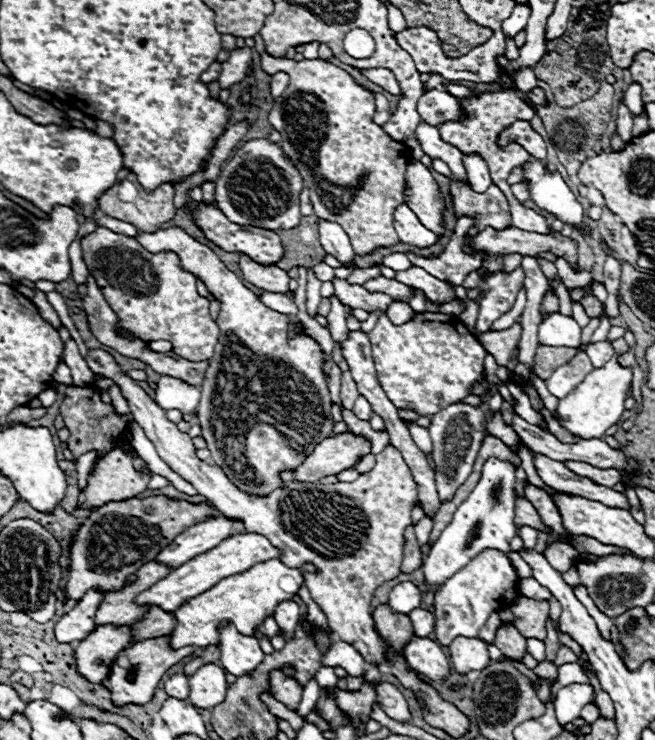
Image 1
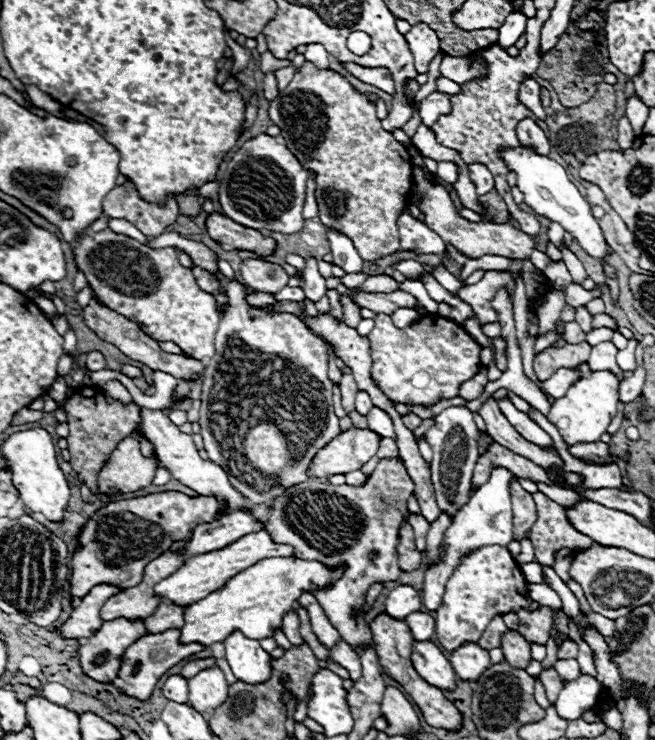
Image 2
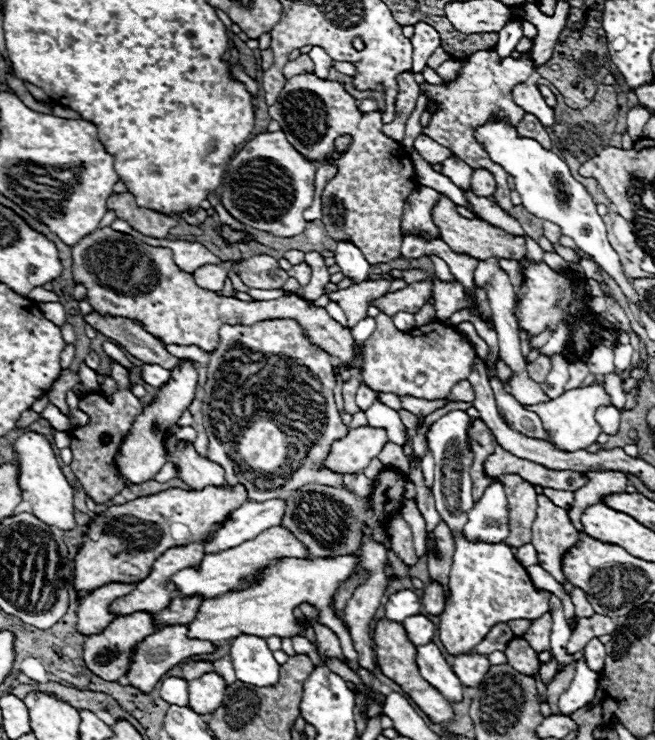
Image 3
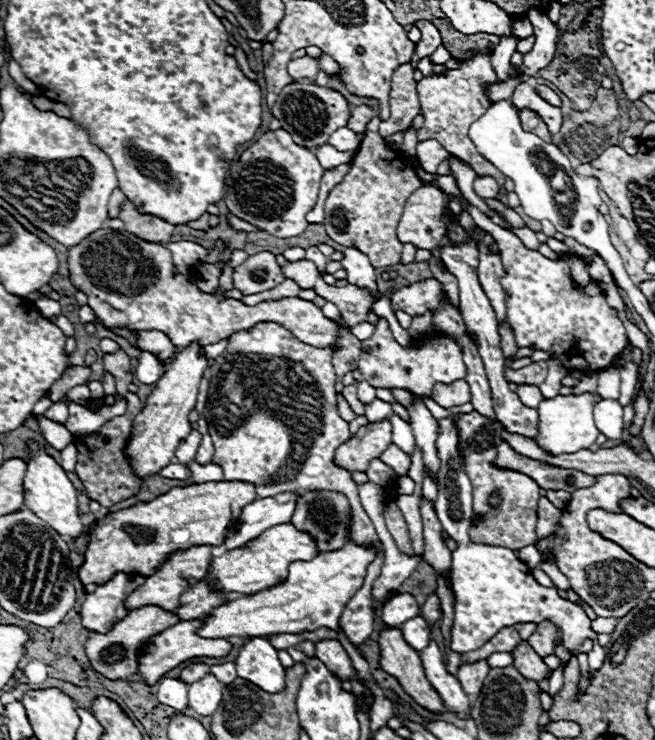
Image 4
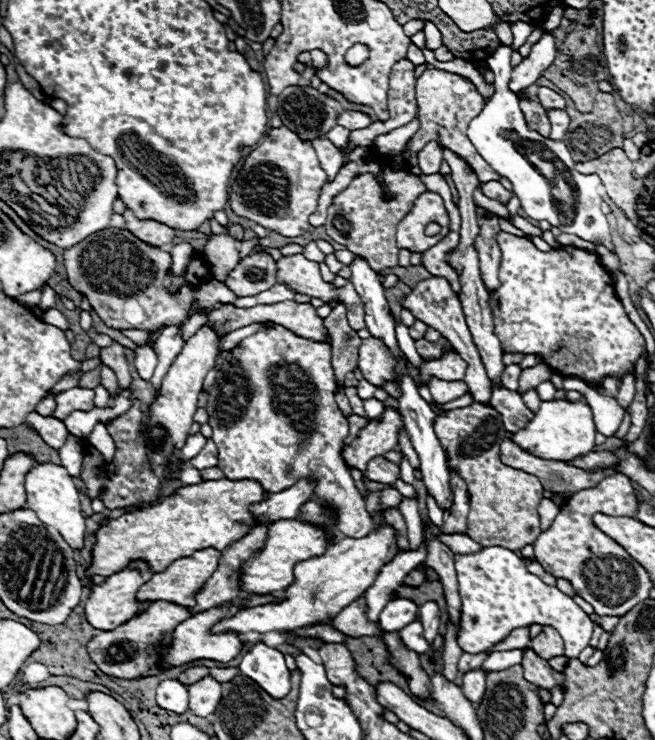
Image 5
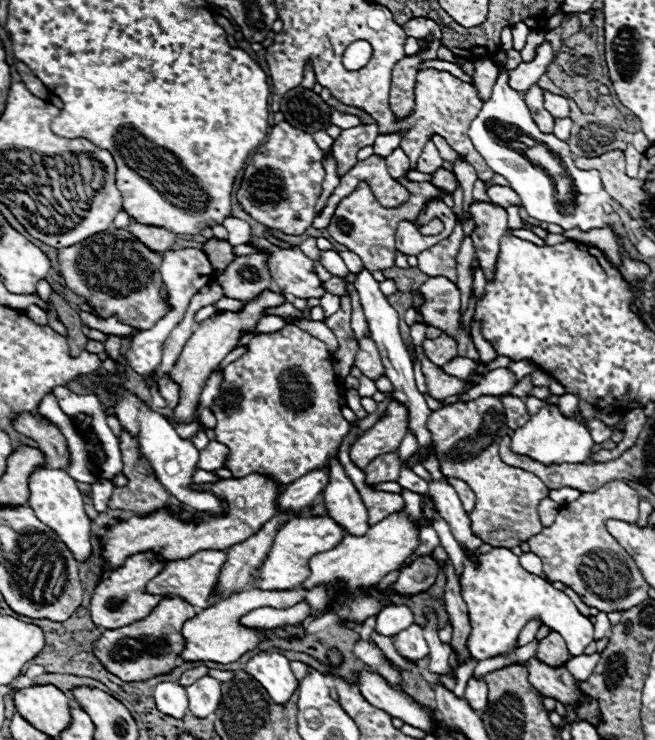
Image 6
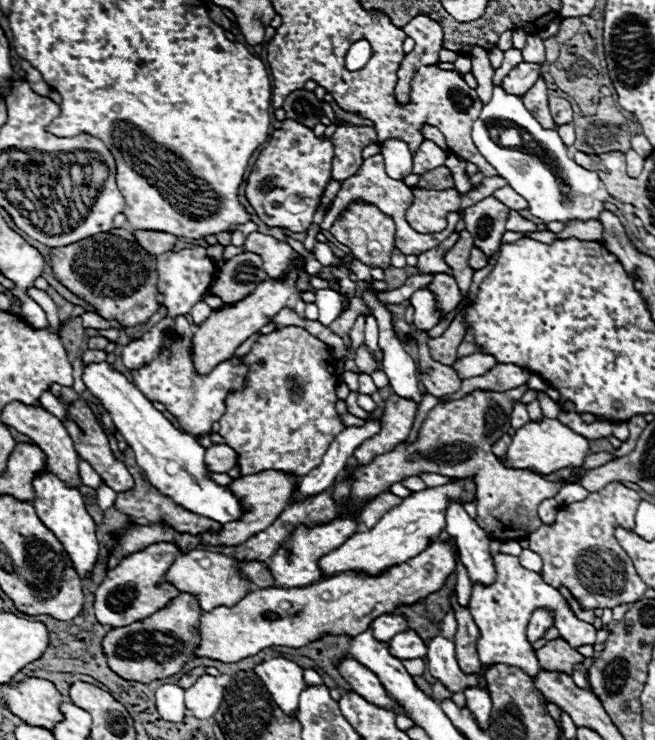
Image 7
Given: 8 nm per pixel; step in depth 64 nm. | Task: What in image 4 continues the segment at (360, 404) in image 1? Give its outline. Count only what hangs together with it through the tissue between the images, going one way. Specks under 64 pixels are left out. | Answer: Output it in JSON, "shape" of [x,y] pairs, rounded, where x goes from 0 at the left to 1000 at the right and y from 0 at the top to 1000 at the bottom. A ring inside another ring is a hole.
{"shape":[[[553,514],[553,516],[547,519],[547,541],[550,541],[553,546],[562,546],[562,543],[568,543],[571,538],[574,538],[574,524]]]}

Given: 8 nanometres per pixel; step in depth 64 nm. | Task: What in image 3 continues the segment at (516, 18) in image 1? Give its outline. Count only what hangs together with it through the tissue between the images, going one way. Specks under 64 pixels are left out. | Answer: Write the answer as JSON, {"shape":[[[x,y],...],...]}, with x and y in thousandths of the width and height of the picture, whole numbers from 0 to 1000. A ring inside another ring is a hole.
{"shape":[[[782,24],[782,27],[766,38],[766,43],[760,43],[760,46],[763,46],[763,54],[760,54],[760,59],[757,59],[754,68],[760,68],[760,76],[763,76],[763,78],[773,78],[773,76],[779,76],[779,70],[788,65],[791,54],[797,51],[794,27]]]}

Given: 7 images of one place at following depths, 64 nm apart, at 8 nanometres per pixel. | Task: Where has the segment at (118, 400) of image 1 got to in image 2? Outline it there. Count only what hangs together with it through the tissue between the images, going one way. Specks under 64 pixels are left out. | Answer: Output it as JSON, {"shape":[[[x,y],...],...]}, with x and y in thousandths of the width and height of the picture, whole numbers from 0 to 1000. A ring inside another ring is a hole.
{"shape":[[[168,514],[154,523],[154,528],[176,541],[186,541],[186,543],[202,543],[203,539],[195,527],[179,514]]]}

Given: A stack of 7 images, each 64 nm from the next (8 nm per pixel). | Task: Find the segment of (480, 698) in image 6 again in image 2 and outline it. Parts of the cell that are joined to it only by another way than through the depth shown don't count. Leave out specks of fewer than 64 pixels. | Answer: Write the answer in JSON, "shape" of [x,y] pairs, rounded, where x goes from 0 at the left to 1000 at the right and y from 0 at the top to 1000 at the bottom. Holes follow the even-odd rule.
{"shape":[[[711,870],[687,884],[687,897],[702,919],[721,922],[748,903],[748,886],[730,870]]]}

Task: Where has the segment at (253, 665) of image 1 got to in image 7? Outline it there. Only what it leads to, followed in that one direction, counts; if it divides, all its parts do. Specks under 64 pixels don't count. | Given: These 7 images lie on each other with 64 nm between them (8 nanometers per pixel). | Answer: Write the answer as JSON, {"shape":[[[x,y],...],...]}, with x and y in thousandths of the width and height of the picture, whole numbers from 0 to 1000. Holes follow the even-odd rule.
{"shape":[[[415,889],[394,897],[388,908],[400,916],[400,922],[406,922],[406,930],[421,951],[437,965],[455,968],[455,941],[464,930],[470,930],[464,905],[437,889]]]}

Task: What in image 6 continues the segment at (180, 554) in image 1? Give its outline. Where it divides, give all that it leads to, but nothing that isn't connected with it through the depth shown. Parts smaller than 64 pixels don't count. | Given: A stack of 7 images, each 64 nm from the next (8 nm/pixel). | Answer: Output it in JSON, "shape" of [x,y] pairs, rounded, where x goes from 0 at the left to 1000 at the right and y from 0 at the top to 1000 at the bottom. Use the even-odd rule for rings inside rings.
{"shape":[[[495,630],[440,654],[434,665],[424,670],[424,689],[458,692],[461,686],[473,684],[492,668],[495,657],[501,654],[501,646],[504,646],[504,632]]]}

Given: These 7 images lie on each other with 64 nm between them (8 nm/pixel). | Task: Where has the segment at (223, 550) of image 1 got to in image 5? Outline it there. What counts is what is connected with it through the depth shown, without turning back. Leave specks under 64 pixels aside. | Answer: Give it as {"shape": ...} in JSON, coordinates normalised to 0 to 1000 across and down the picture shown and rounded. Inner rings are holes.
{"shape":[[[431,703],[418,705],[409,716],[409,732],[403,743],[388,749],[373,765],[369,776],[369,797],[373,800],[388,800],[388,803],[409,803],[409,800],[424,800],[437,797],[449,786],[449,765],[455,759],[464,759],[476,751],[485,751],[498,746],[504,738],[498,719],[479,708],[470,708],[464,703]]]}

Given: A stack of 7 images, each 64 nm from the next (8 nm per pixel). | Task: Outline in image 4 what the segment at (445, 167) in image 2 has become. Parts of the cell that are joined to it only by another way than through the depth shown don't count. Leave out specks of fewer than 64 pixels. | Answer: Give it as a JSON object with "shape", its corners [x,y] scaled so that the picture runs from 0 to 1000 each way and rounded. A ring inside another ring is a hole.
{"shape":[[[687,214],[687,235],[699,243],[699,251],[705,254],[708,265],[715,268],[715,273],[718,273],[721,278],[727,278],[736,289],[747,293],[756,303],[771,308],[771,300],[756,286],[748,284],[744,276],[736,273],[736,268],[727,265],[727,259],[721,257],[721,246],[727,243],[727,235],[724,235],[724,230],[721,230],[718,224],[711,224],[711,222],[702,219],[699,214]]]}

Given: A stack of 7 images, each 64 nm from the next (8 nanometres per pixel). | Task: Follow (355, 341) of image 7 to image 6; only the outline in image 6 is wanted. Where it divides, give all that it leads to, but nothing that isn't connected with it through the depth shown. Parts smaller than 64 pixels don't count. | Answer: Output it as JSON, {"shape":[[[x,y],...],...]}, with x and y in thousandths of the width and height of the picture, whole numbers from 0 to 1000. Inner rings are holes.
{"shape":[[[537,384],[531,386],[531,395],[534,395],[534,403],[537,403],[537,446],[540,446],[540,457],[550,459],[550,457],[556,457],[562,435],[559,435],[559,427],[553,422],[550,408],[547,408],[547,397],[544,397]]]}

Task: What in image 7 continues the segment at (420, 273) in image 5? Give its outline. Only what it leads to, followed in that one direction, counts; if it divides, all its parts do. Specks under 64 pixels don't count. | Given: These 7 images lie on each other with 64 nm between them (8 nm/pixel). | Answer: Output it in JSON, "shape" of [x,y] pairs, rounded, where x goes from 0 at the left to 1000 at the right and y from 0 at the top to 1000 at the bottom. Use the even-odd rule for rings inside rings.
{"shape":[[[592,359],[586,365],[586,381],[592,384],[592,389],[608,389],[617,384],[617,378],[629,370],[638,370],[638,362],[635,359],[617,359],[617,362],[602,362],[602,359]]]}

